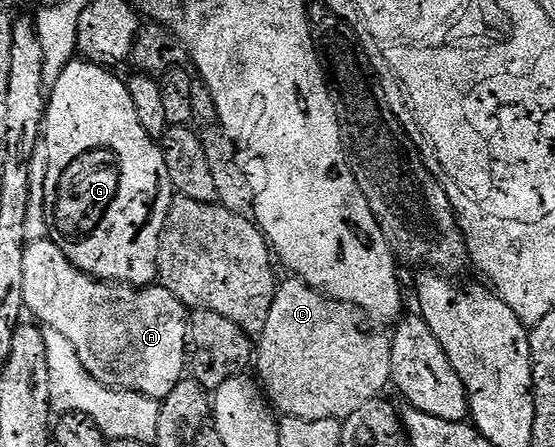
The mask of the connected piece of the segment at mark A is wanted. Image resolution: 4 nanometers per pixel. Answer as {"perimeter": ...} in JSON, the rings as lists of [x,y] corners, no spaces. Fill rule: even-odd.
{"perimeter":[[[42,237],[38,243],[30,242],[27,250],[22,257],[22,285],[19,288],[19,294],[25,298],[25,303],[29,306],[29,311],[37,319],[42,319],[45,327],[55,329],[55,333],[63,333],[63,337],[67,337],[67,341],[71,341],[71,345],[75,349],[75,353],[79,357],[79,361],[83,365],[83,369],[87,369],[87,373],[91,377],[95,377],[95,381],[99,381],[104,387],[115,387],[122,391],[138,391],[141,395],[148,395],[149,398],[162,401],[175,389],[177,383],[183,379],[185,371],[185,345],[190,342],[189,325],[187,322],[187,308],[184,303],[173,296],[163,286],[150,285],[147,287],[131,287],[127,283],[111,283],[103,279],[94,279],[91,275],[86,275],[80,271],[67,257],[63,257],[60,249],[53,244],[48,238]]]}

